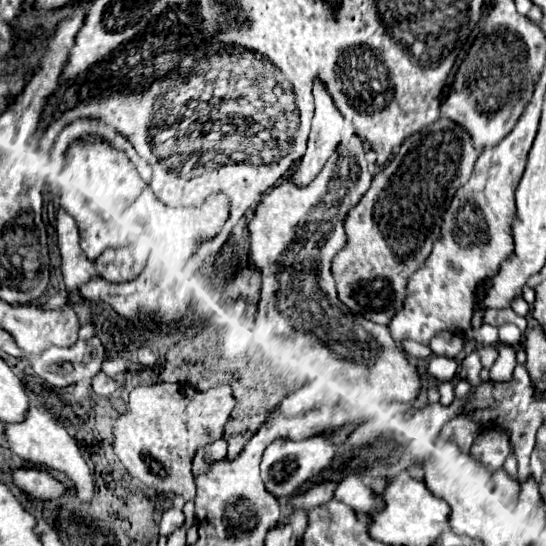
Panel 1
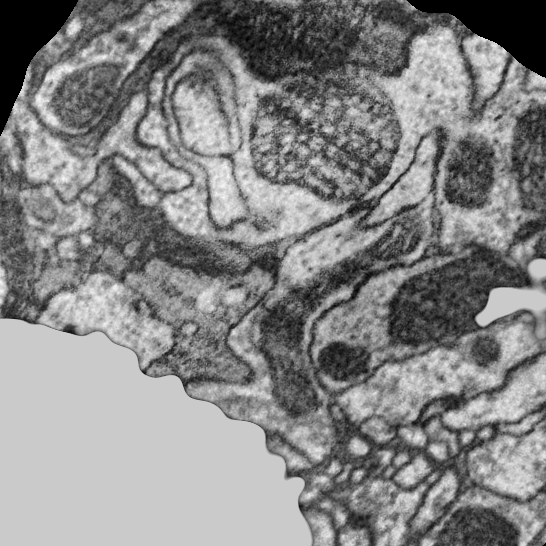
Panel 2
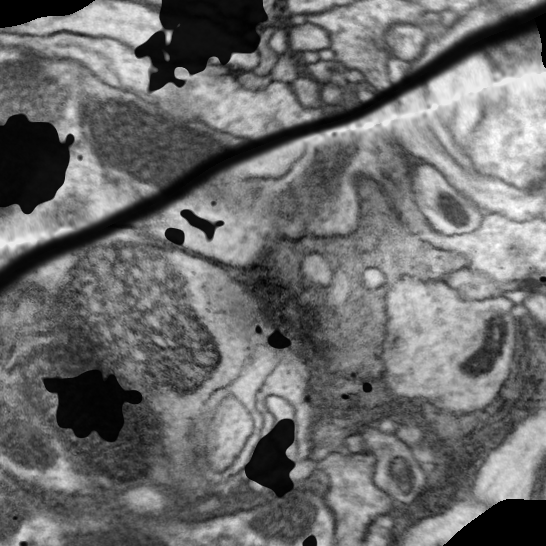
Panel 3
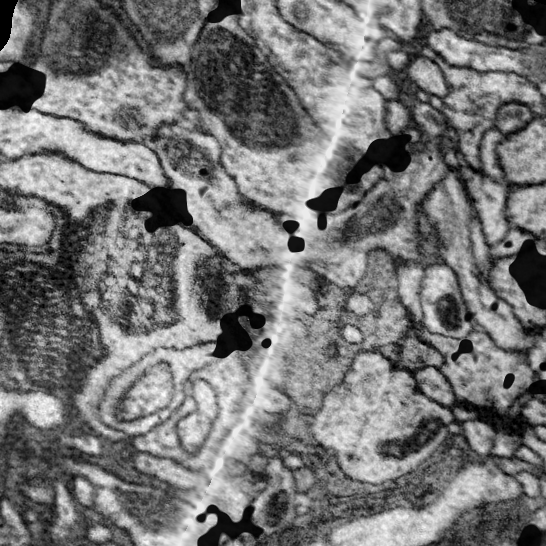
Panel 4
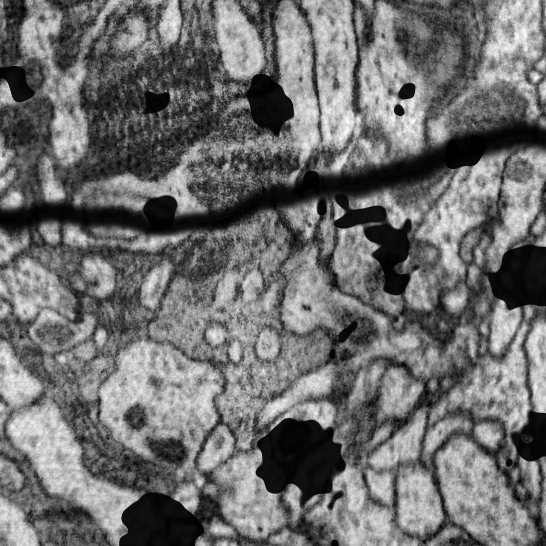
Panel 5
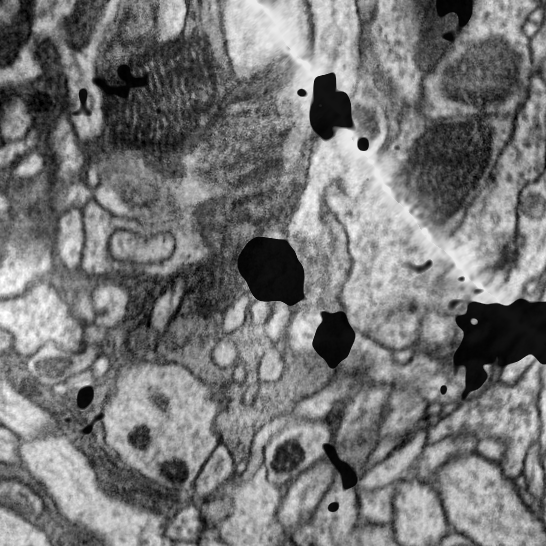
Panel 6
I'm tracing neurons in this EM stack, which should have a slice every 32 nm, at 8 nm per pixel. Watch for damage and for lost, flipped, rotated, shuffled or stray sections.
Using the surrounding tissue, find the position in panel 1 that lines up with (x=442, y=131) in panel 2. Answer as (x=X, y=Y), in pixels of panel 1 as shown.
(x=323, y=63)

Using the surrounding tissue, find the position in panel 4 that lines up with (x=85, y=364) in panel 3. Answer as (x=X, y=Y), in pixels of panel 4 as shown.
(x=58, y=287)

